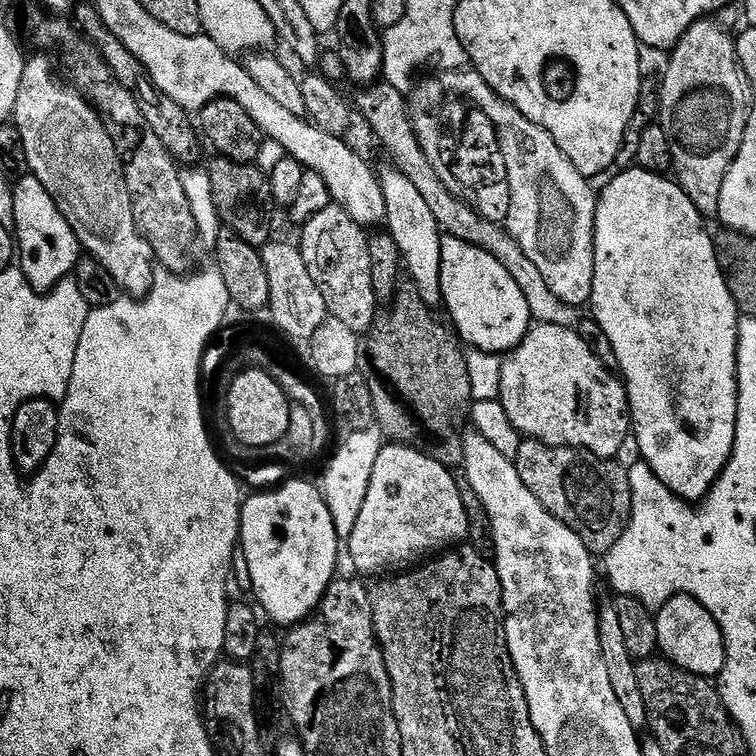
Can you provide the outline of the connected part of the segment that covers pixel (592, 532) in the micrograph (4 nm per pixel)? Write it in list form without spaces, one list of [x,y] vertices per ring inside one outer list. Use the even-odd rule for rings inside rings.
[[[527,438],[521,439],[514,463],[530,494],[534,494],[554,518],[570,526],[589,552],[607,554],[611,551],[631,518],[632,491],[625,465],[600,454],[595,456],[592,450],[555,448]]]

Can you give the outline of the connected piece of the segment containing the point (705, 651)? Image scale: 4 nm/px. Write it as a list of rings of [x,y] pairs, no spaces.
[[[672,596],[655,613],[659,651],[682,670],[705,678],[719,677],[724,668],[724,635],[718,622],[693,596]]]

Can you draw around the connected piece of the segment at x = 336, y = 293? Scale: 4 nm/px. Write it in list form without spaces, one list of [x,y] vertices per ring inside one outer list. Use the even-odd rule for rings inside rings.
[[[333,202],[326,210],[318,210],[314,218],[305,222],[301,232],[304,233],[301,234],[300,240],[298,239],[298,247],[306,262],[306,270],[310,270],[310,278],[314,278],[318,290],[322,290],[322,298],[326,298],[329,317],[350,326],[350,330],[354,330],[357,334],[367,333],[376,322],[378,305],[370,274],[370,250],[365,229],[356,224],[354,218],[350,218],[350,214],[346,214],[344,208]]]

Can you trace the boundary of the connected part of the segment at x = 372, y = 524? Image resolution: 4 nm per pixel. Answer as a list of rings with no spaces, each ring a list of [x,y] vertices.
[[[385,443],[370,473],[366,502],[362,502],[358,518],[351,521],[352,533],[346,536],[346,556],[352,559],[353,566],[380,578],[393,570],[411,569],[467,541],[468,512],[452,476],[449,469],[418,450],[405,444]]]

